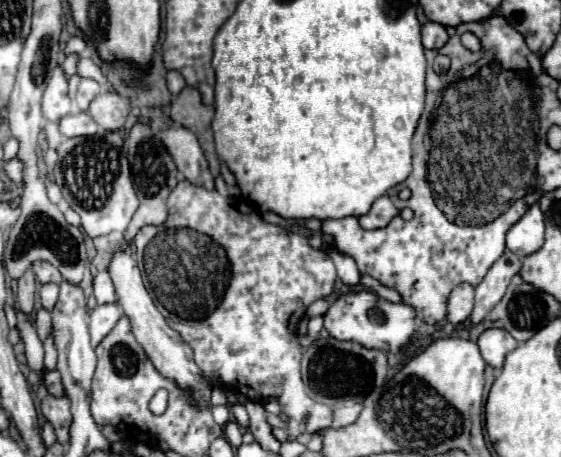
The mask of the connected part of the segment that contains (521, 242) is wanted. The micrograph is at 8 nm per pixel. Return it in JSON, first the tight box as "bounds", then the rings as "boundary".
{"bounds":[506,205,544,259],"boundary":[[[532,205],[524,217],[512,225],[512,229],[506,235],[506,247],[518,255],[520,259],[526,255],[532,255],[544,245],[544,213],[538,205]]]}

